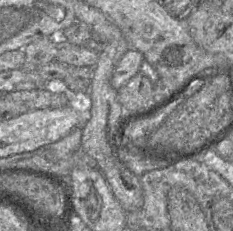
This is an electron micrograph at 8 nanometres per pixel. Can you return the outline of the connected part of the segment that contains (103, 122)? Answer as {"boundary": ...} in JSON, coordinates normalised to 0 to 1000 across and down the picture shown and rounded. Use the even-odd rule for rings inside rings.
{"boundary":[[[519,139],[511,165],[455,182],[446,212],[425,234],[421,264],[399,286],[403,329],[382,398],[313,398],[292,385],[296,455],[356,506],[356,541],[343,550],[352,554],[352,641],[416,697],[425,736],[541,922],[588,913],[614,892],[618,853],[601,766],[519,701],[502,654],[472,623],[464,589],[489,567],[515,502],[532,489],[511,437],[506,390],[476,368],[476,338],[494,290],[554,208],[558,195]]]}

